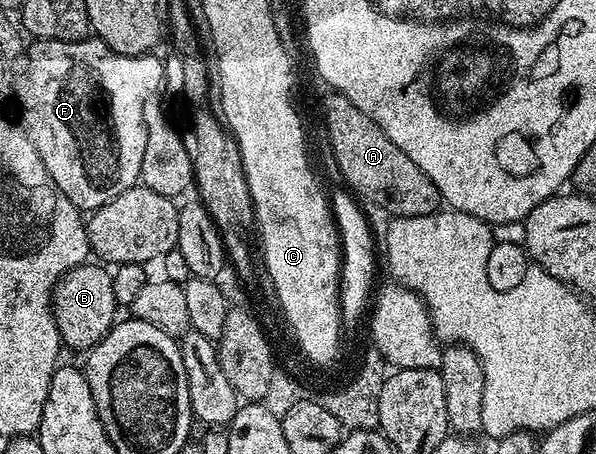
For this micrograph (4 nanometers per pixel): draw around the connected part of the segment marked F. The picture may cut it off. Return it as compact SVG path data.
M88 38L85 40L41 40L36 39L34 43L26 49L25 63L27 62L27 73L23 76L23 81L19 84L19 108L23 111L23 120L21 119L22 127L25 129L27 137L33 142L33 146L37 150L37 154L41 154L41 162L45 162L45 170L49 170L49 178L53 178L53 182L63 193L72 200L77 207L81 210L94 210L99 207L105 206L111 199L117 198L125 190L129 190L130 187L138 185L140 183L139 171L141 170L141 162L145 158L145 142L147 141L147 127L145 126L145 114L149 107L149 101L151 95L154 94L158 88L162 89L165 84L165 64L162 59L158 60L158 55L148 54L146 56L126 56L125 54L117 54L110 46L104 42L104 40L98 38Z

